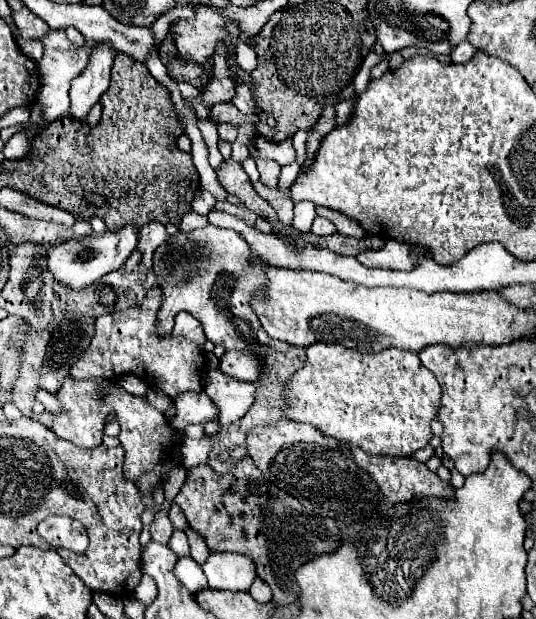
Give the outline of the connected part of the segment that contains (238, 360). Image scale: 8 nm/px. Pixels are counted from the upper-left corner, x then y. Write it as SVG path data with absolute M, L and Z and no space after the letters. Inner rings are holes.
M225 352L219 362L219 370L241 382L255 382L259 376L257 352Z

